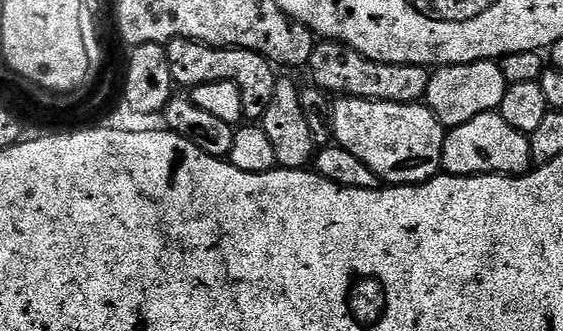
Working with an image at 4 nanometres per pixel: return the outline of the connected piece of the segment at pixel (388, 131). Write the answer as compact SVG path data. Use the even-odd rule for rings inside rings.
M342 97L332 106L333 141L371 167L386 186L421 185L442 172L446 128L424 103L387 103Z

